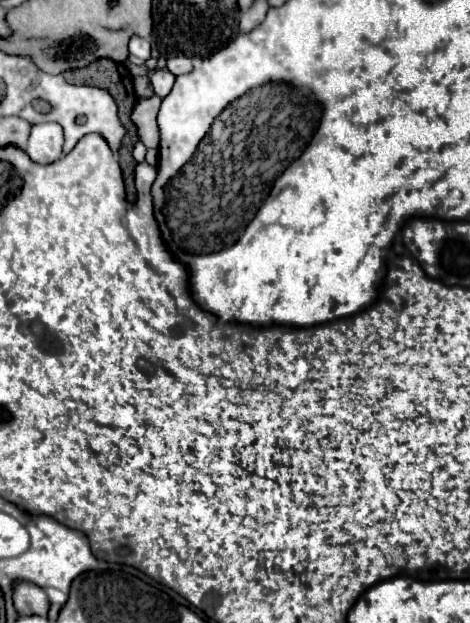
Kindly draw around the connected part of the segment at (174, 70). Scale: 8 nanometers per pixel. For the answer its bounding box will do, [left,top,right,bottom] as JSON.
[168,57,192,76]

